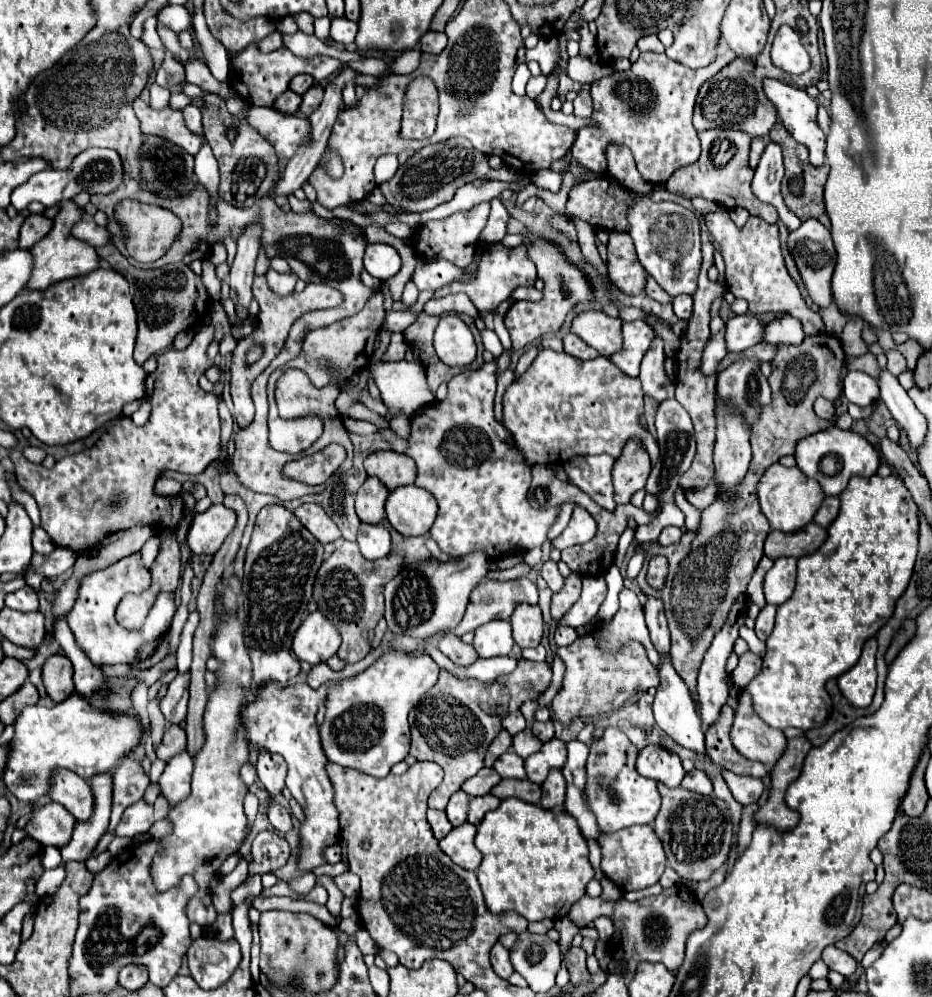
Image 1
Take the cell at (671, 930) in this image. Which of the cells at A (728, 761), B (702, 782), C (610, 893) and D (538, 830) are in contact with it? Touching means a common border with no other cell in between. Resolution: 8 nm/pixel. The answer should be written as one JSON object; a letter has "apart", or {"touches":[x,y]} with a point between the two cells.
{"A":"apart","B":"apart","C":{"touches":[609,900]},"D":{"touches":[573,904]}}

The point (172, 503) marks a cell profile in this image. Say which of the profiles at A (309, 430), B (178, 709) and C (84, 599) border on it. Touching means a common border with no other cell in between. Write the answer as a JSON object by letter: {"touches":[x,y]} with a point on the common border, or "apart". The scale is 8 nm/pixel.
{"A":"apart","B":"apart","C":{"touches":[150,577]}}

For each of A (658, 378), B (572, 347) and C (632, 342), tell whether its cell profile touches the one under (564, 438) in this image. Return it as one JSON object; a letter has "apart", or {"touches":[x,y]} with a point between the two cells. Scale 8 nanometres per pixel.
{"A":{"touches":[641,386]},"B":{"touches":[579,358]},"C":{"touches":[620,370]}}

